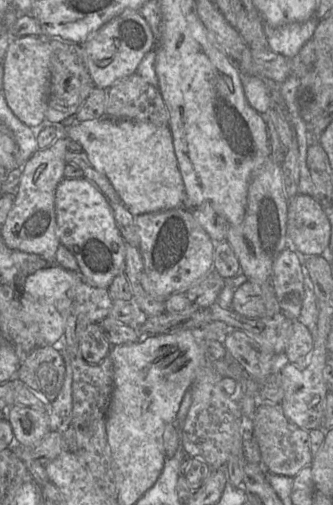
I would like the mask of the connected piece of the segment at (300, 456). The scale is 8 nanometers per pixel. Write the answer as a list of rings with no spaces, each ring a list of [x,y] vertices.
[[[280,404],[258,405],[251,423],[252,433],[260,450],[261,465],[267,472],[293,478],[301,469],[310,466],[313,456],[310,452],[309,432],[289,421]]]

